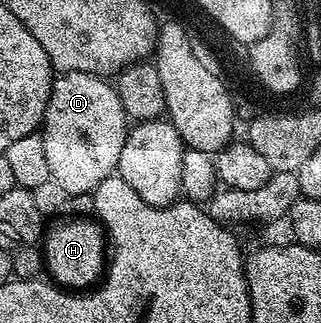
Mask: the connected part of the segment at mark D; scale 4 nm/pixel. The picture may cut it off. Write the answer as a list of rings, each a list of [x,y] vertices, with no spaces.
[[[77,71],[57,74],[42,124],[51,182],[68,195],[95,191],[107,175],[116,171],[129,130],[130,120],[122,109],[122,101],[107,78]]]

